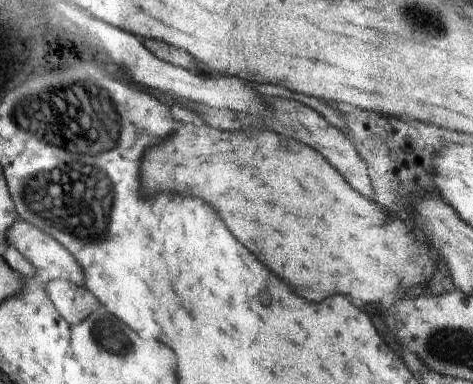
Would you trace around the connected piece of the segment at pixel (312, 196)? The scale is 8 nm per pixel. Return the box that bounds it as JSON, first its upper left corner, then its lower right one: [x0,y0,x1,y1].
[141,124,438,302]

